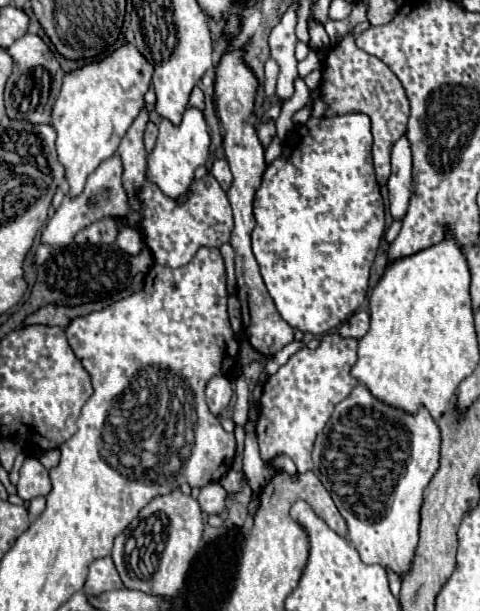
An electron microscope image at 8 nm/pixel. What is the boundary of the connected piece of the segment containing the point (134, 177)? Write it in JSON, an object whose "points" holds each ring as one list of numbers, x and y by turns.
{"points":[[141,108,139,116,133,120,131,128,127,130,119,146,119,156,125,166,123,182,133,208,139,208,139,202,135,200,135,190,145,182,145,170,147,170,147,152,143,146,143,132,147,122,149,122,149,114,145,108]]}

